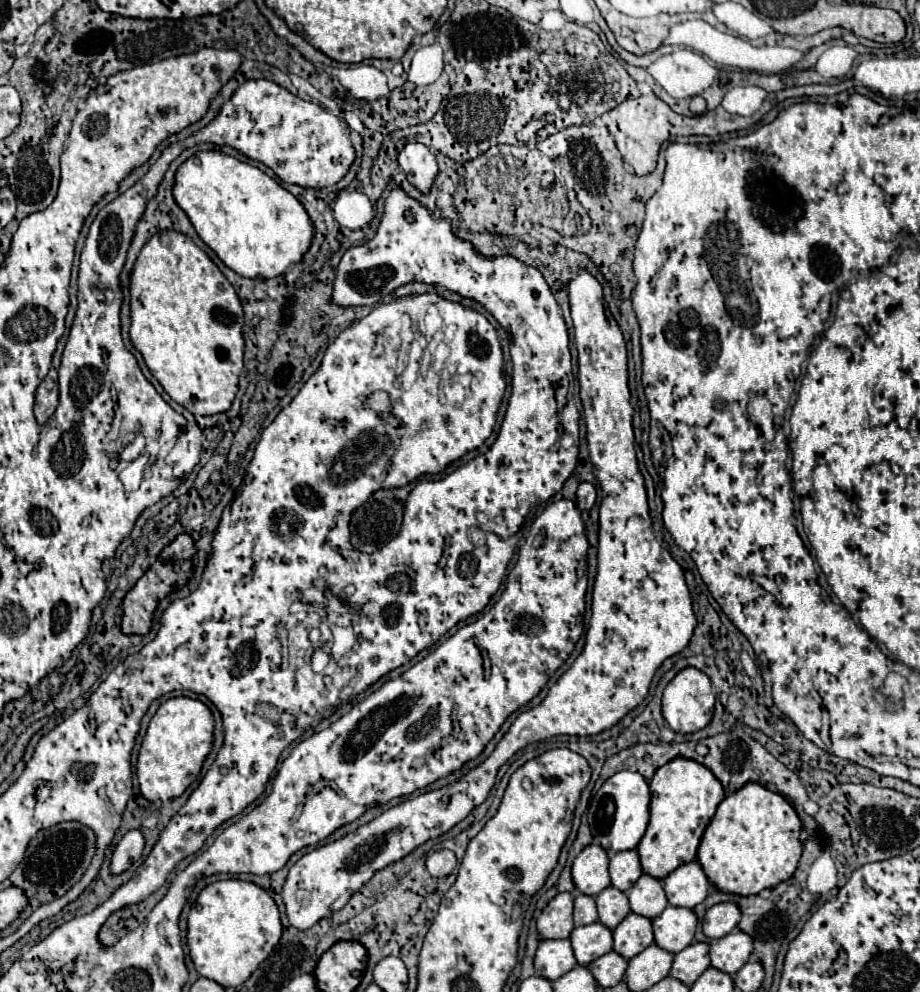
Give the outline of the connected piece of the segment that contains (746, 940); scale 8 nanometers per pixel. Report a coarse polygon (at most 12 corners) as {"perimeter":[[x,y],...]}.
{"perimeter":[[731,931],[711,941],[711,965],[735,975],[753,939]]}

